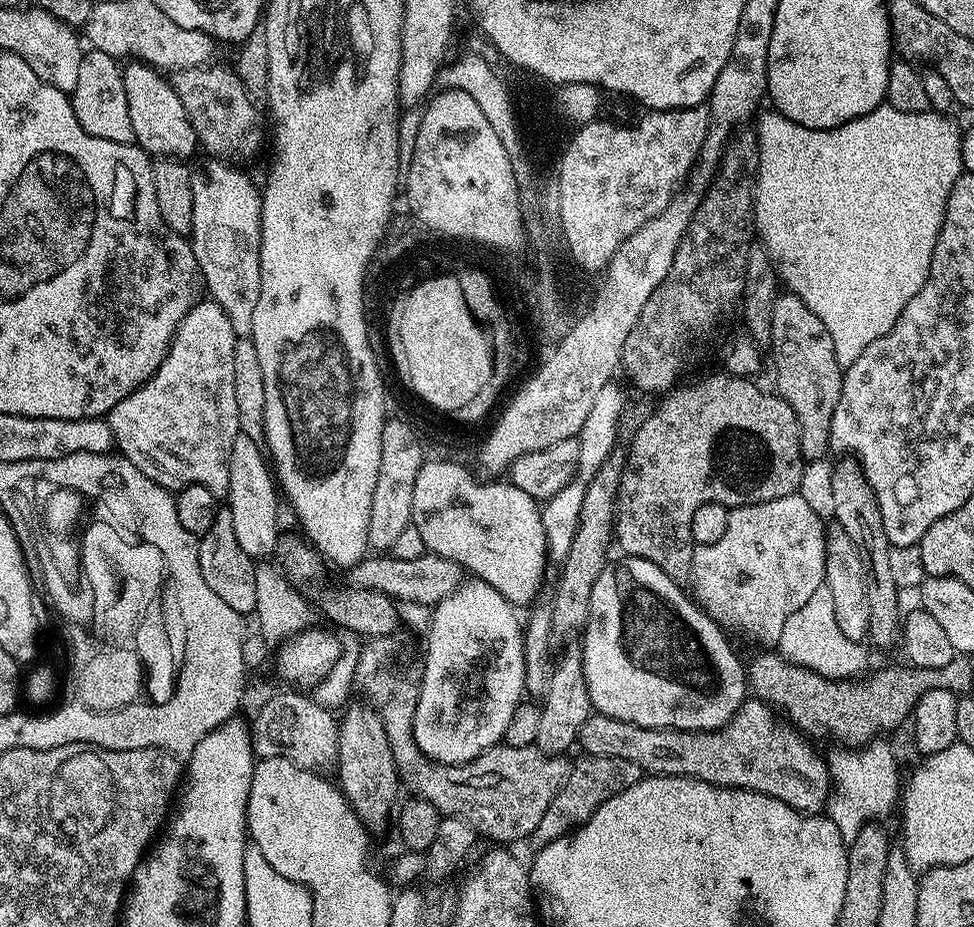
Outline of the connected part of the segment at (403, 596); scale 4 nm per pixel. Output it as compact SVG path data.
M372 554L367 558L357 559L347 572L348 588L381 592L391 596L396 602L405 600L408 604L429 604L429 606L438 605L466 580L464 568L455 561L431 554L425 554L422 558L413 558L411 562L402 562L391 554Z

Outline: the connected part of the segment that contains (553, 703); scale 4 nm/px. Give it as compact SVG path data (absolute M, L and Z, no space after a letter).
M579 643L570 645L561 654L560 661L551 665L547 691L542 697L539 710L535 747L551 756L571 753L571 748L580 739L582 722L586 722L586 718L594 712L584 677L584 653Z

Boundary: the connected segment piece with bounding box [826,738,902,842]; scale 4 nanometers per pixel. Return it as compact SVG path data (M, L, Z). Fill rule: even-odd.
M877 738L863 749L864 751L864 774L852 774L850 778L842 780L842 766L836 766L831 769L830 775L832 783L835 785L831 789L826 805L826 815L828 819L834 822L834 826L838 826L838 834L842 834L842 838L846 842L851 842L854 838L858 838L858 832L864 828L869 822L879 821L879 816L884 816L892 807L897 807L898 799L902 794L902 776L900 780L900 768L896 765L896 756L892 753L892 748L887 744L887 739Z

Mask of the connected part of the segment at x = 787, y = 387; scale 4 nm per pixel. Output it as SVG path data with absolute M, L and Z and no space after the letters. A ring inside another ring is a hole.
M785 291L777 295L774 306L774 322L772 323L772 364L776 367L775 391L794 410L794 418L798 418L800 427L800 455L805 461L820 460L824 455L829 455L828 439L830 438L830 422L834 418L834 410L838 406L838 398L842 390L844 374L834 354L834 341L830 339L830 330L822 326L822 321L802 298L792 292Z

